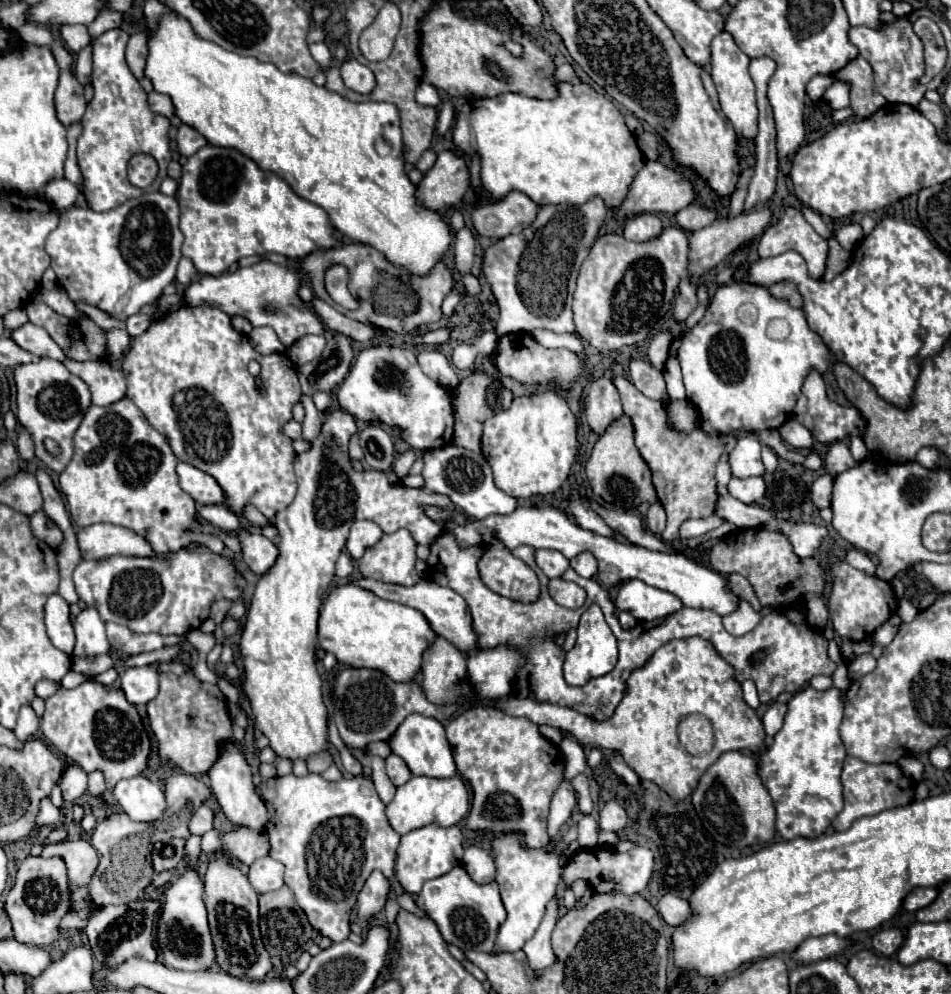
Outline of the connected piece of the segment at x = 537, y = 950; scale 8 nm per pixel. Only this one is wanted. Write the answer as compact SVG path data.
M554 898L546 910L546 916L544 916L538 932L522 948L526 958L528 958L528 966L536 978L542 976L542 972L556 962L554 952L550 948L550 934L552 934L552 928L554 928L558 918L560 918L560 904L558 904L558 898Z

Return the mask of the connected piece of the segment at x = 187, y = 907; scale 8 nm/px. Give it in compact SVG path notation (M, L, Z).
M190 836L186 840L186 862L188 870L172 882L170 890L166 892L166 902L162 906L162 916L158 922L158 946L164 958L164 964L176 970L206 970L214 966L214 946L208 930L206 920L206 906L204 906L204 884L198 876L198 858L200 858L200 836Z

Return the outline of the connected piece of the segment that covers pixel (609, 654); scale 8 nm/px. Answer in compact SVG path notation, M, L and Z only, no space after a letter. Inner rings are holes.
M590 604L586 608L576 632L578 632L578 640L576 640L574 648L566 654L564 680L572 686L584 686L588 680L604 676L614 668L614 662L618 660L618 644L616 644L616 638L614 638L610 626L606 624L604 614L598 604Z

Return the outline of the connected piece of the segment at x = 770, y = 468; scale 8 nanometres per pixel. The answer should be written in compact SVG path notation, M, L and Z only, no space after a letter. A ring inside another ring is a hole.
M762 446L762 462L764 462L766 472L774 472L778 466L778 456L768 446Z

